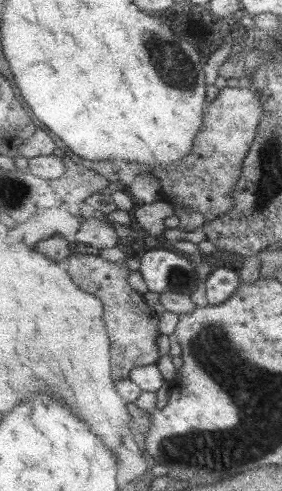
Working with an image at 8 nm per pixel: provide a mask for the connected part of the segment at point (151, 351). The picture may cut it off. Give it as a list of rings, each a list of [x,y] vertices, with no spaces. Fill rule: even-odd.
[[[73,246],[73,253],[71,253],[67,260],[65,260],[64,265],[66,265],[66,269],[71,272],[71,278],[75,278],[75,282],[79,284],[79,287],[82,287],[83,290],[87,291],[89,294],[94,294],[97,298],[101,298],[104,304],[104,318],[107,322],[108,331],[111,335],[111,344],[112,344],[112,373],[114,374],[114,380],[115,382],[124,381],[130,378],[131,371],[134,368],[137,368],[139,366],[147,366],[150,364],[157,363],[157,360],[159,360],[159,348],[157,348],[157,336],[159,336],[159,316],[147,306],[147,302],[145,302],[145,298],[143,298],[143,294],[141,294],[139,291],[135,290],[134,287],[131,286],[130,283],[130,274],[132,273],[131,270],[129,270],[129,264],[127,264],[126,259],[116,261],[116,262],[110,262],[109,260],[105,260],[102,257],[99,257],[99,255],[91,255],[91,254],[76,254],[74,253],[74,246]]]

